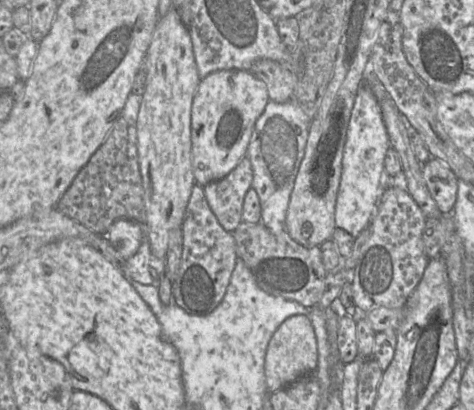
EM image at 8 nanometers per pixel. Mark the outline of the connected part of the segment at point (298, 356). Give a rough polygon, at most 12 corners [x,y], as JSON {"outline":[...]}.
{"outline":[[306,315],[287,318],[265,356],[268,392],[317,368]]}

